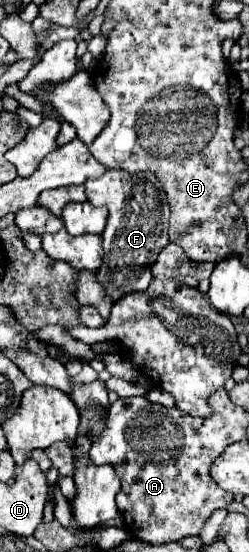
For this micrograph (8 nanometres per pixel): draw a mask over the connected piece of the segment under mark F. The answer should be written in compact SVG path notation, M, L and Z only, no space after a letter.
M108 170L104 176L100 176L98 180L86 180L86 196L88 202L92 206L106 206L110 216L108 216L108 224L102 232L102 246L104 246L104 258L102 258L102 266L98 270L98 282L104 286L106 294L116 302L122 296L130 294L130 292L140 292L146 290L152 274L150 268L154 264L154 260L158 258L158 254L162 252L162 248L168 244L168 216L170 216L170 208L166 204L166 194L162 192L162 184L158 184L158 178L154 174L142 174L142 176L130 176L128 172L122 170Z

